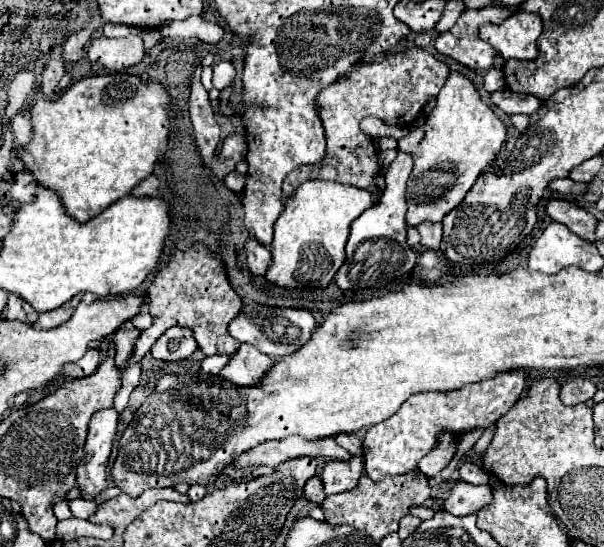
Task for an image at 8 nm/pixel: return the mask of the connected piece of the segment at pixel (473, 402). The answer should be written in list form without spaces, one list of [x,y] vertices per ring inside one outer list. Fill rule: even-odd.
[[[505,373],[481,383],[469,383],[469,387],[461,387],[449,393],[427,391],[425,395],[411,395],[405,407],[386,420],[386,427],[375,425],[367,431],[363,439],[363,463],[367,477],[379,481],[385,475],[403,475],[417,469],[419,459],[433,449],[443,431],[461,435],[477,427],[489,427],[517,403],[523,389],[525,373]]]

